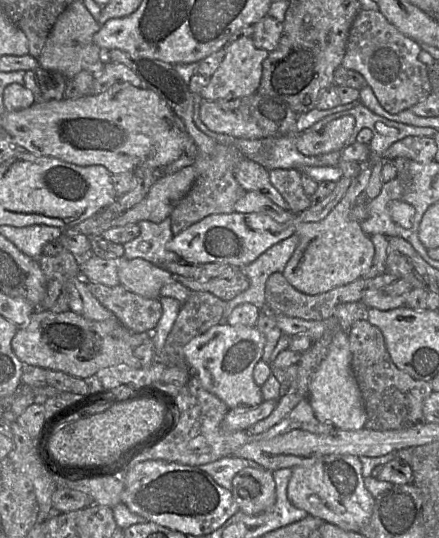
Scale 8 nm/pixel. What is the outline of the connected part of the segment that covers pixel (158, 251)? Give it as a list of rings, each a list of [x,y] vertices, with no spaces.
[[[170,216],[160,223],[141,220],[139,235],[123,245],[126,259],[142,258],[158,267],[178,261],[181,257],[166,249],[167,242],[173,237]]]

